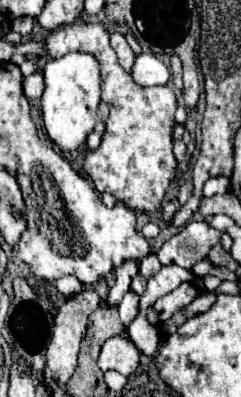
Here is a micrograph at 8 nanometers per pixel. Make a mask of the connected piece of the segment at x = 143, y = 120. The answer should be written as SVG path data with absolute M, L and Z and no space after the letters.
M73 22L51 30L45 38L45 48L51 58L61 58L67 52L83 50L93 54L101 64L101 100L111 106L105 122L107 130L97 150L89 150L83 170L93 180L99 192L109 192L133 210L155 214L161 210L165 192L175 176L177 160L173 156L173 126L177 100L169 86L141 88L127 74L109 44L109 28L105 24Z

